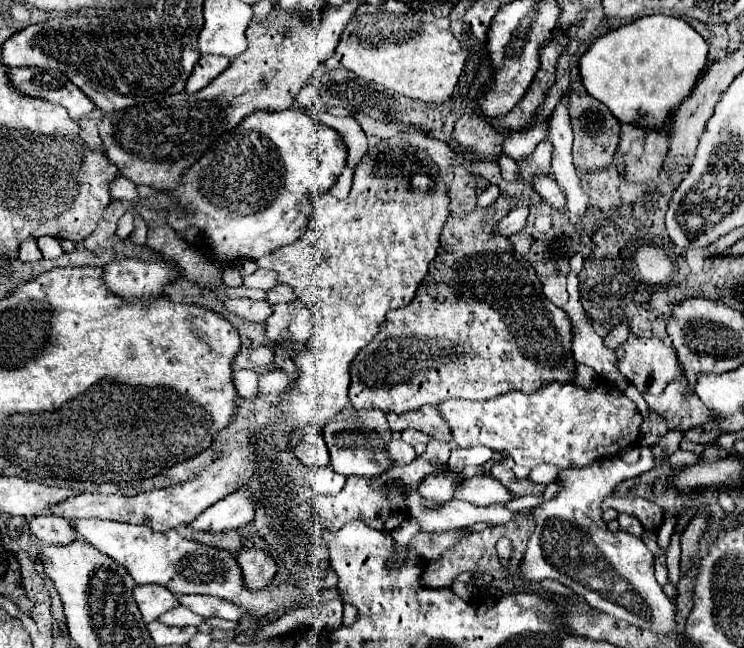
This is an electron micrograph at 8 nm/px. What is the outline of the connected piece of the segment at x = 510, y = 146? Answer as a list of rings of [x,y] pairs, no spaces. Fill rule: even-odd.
[[[548,119],[540,121],[530,131],[514,131],[514,135],[506,137],[504,141],[504,153],[512,159],[520,159],[528,155],[540,141],[546,139],[546,129],[548,129]]]

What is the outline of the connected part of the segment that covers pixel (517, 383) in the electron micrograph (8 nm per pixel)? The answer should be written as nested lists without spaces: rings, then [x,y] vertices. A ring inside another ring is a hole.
[[[500,193],[500,197],[496,199],[496,203],[490,207],[490,209],[484,209],[484,213],[468,213],[464,217],[450,217],[446,221],[446,227],[440,235],[440,249],[438,249],[438,255],[434,259],[434,263],[430,263],[430,271],[428,273],[438,273],[438,275],[428,275],[422,285],[418,287],[414,299],[410,305],[402,307],[402,309],[396,309],[396,311],[390,311],[380,333],[370,341],[370,345],[366,345],[358,355],[356,359],[352,361],[352,383],[350,383],[350,405],[354,409],[380,409],[384,413],[406,413],[410,409],[418,409],[426,403],[430,405],[436,405],[436,403],[442,403],[446,399],[472,399],[472,401],[486,401],[486,399],[494,399],[498,395],[504,395],[508,391],[524,391],[524,393],[532,393],[536,389],[540,389],[542,385],[546,385],[548,381],[570,381],[570,375],[572,375],[572,367],[574,367],[574,357],[572,357],[572,327],[570,327],[570,319],[568,315],[556,307],[554,303],[550,303],[546,299],[546,295],[542,293],[542,283],[538,281],[534,269],[528,265],[528,261],[520,255],[516,255],[512,243],[508,241],[508,237],[502,237],[500,233],[494,233],[494,225],[498,225],[498,221],[518,203],[518,197],[510,197],[506,193]],[[512,331],[518,331],[518,337],[522,337],[522,349],[514,337]],[[418,341],[428,341],[428,353],[426,353],[426,347],[424,351],[418,353]]]

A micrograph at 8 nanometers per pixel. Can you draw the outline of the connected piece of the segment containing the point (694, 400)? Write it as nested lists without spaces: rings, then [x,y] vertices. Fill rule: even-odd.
[[[678,377],[670,381],[670,385],[658,395],[644,395],[646,403],[666,419],[668,429],[678,429],[678,431],[688,431],[694,427],[704,425],[706,421],[716,421],[718,415],[704,407],[702,401],[698,399],[696,393],[690,393],[686,389],[686,377]]]

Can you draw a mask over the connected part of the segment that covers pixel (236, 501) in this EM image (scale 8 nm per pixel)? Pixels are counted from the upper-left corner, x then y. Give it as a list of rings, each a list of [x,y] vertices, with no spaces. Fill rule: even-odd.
[[[236,491],[200,513],[200,517],[188,525],[188,531],[190,527],[194,531],[226,531],[244,527],[254,519],[256,505],[254,491]]]

